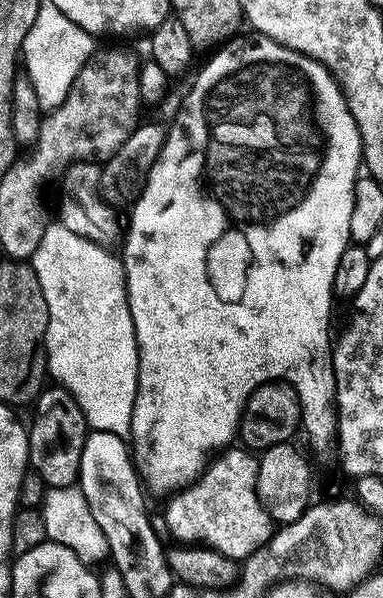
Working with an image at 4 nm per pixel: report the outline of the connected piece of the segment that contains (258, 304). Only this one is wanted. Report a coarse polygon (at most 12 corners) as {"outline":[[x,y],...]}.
{"outline":[[268,36],[192,82],[121,246],[176,494],[323,376],[363,139]]}

